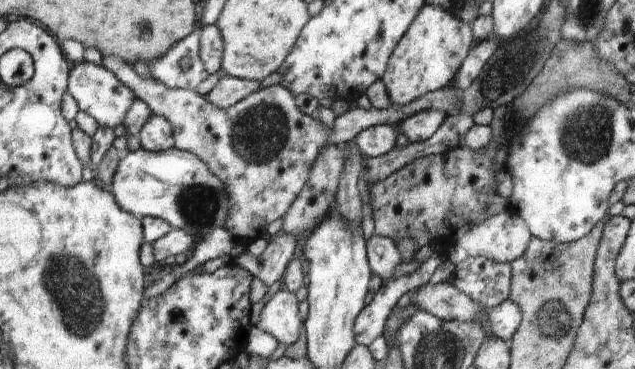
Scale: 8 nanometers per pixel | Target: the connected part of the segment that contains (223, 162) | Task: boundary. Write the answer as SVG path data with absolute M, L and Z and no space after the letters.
M103 57L102 64L133 90L137 99L146 102L153 115L162 115L172 126L172 137L176 149L189 151L198 156L209 170L224 183L228 191L230 212L226 217L225 228L238 243L245 247L258 238L264 229L276 221L284 219L286 211L302 191L308 181L310 167L320 150L330 141L344 145L353 141L361 131L375 125L396 126L408 116L420 111L438 109L445 114L458 113L461 91L446 86L433 93L422 95L408 105L394 105L388 109L352 108L335 117L332 129L324 127L320 121L304 115L296 109L296 97L280 84L258 89L248 94L242 101L226 109L214 107L196 90L170 88L148 77L140 77L133 65L120 57Z

